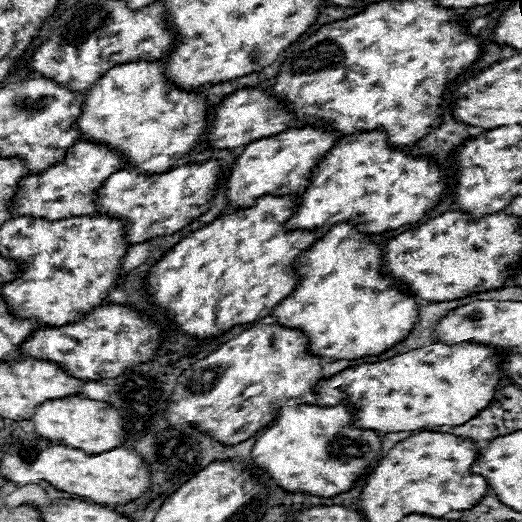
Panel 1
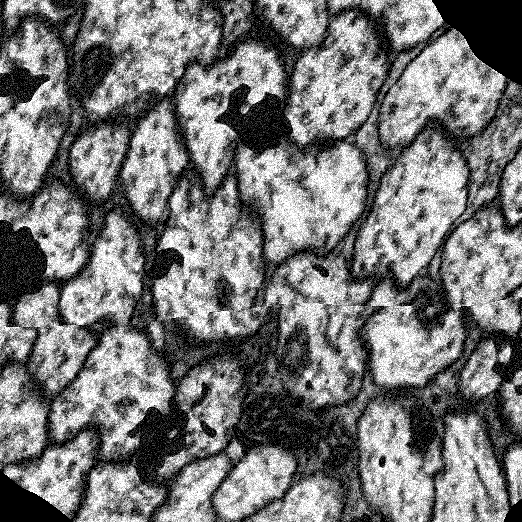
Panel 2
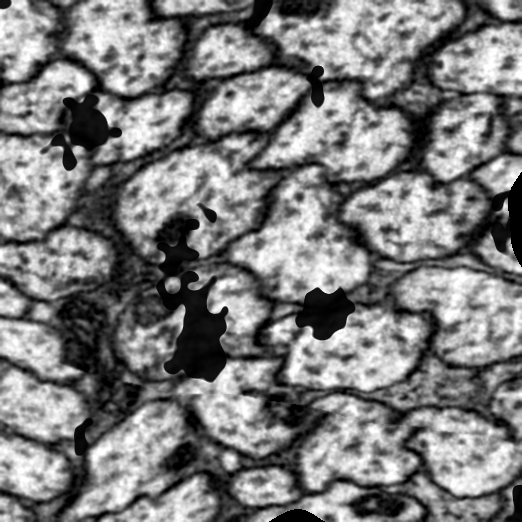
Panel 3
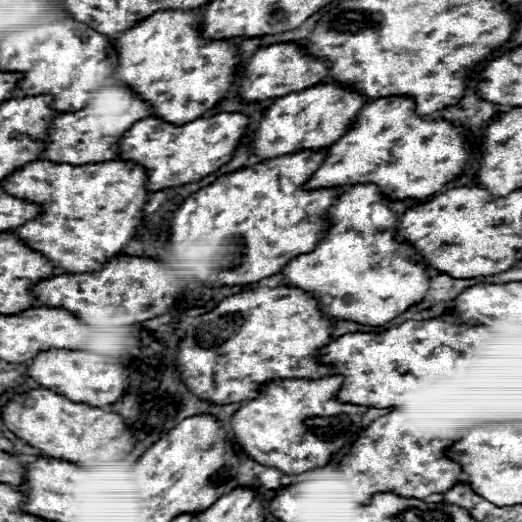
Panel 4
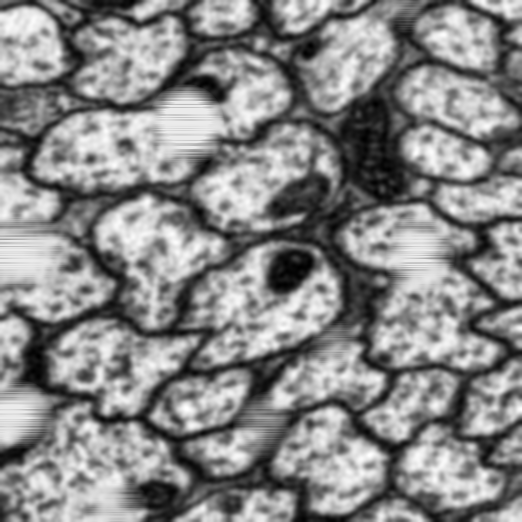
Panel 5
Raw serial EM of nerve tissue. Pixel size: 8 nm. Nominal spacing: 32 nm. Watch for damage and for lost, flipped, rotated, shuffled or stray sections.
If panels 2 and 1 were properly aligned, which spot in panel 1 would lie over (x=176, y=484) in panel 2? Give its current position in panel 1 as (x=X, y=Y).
(x=33, y=365)

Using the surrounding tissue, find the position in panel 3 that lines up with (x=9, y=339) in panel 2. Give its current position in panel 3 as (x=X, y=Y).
(x=8, y=58)

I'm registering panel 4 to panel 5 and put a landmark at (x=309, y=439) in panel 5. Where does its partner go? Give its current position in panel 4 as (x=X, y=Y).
(x=203, y=86)

